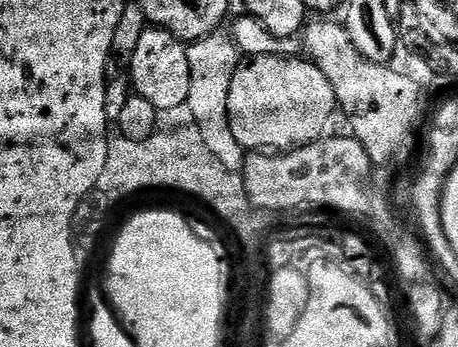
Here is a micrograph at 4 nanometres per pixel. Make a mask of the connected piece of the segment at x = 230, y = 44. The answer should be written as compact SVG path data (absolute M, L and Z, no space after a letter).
M219 31L189 42L186 54L192 71L192 87L188 87L185 104L192 111L192 119L196 119L196 127L200 127L204 147L208 147L208 151L212 151L214 158L226 169L241 170L244 150L240 143L236 143L236 135L232 135L228 115L228 91L232 91L232 79L240 64L238 45L229 32Z

